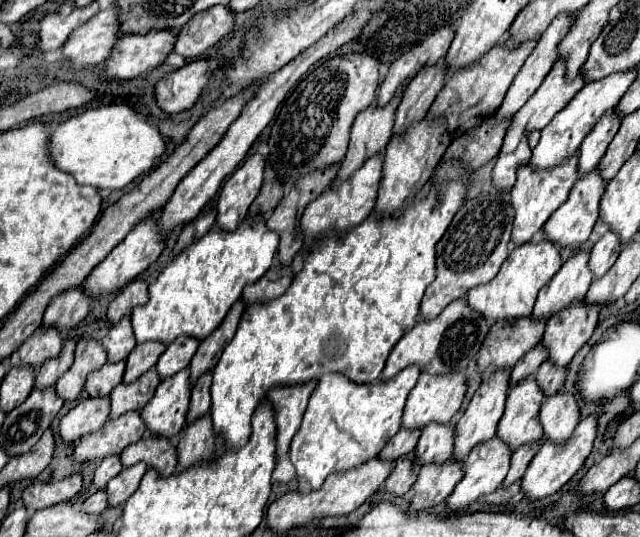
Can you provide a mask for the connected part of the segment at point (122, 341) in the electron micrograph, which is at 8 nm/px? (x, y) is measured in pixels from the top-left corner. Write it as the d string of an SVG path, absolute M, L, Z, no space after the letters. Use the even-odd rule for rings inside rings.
M123 318L121 322L117 322L109 330L109 334L101 340L101 344L107 350L107 362L123 362L137 344L133 342L133 330L131 330L129 318Z

